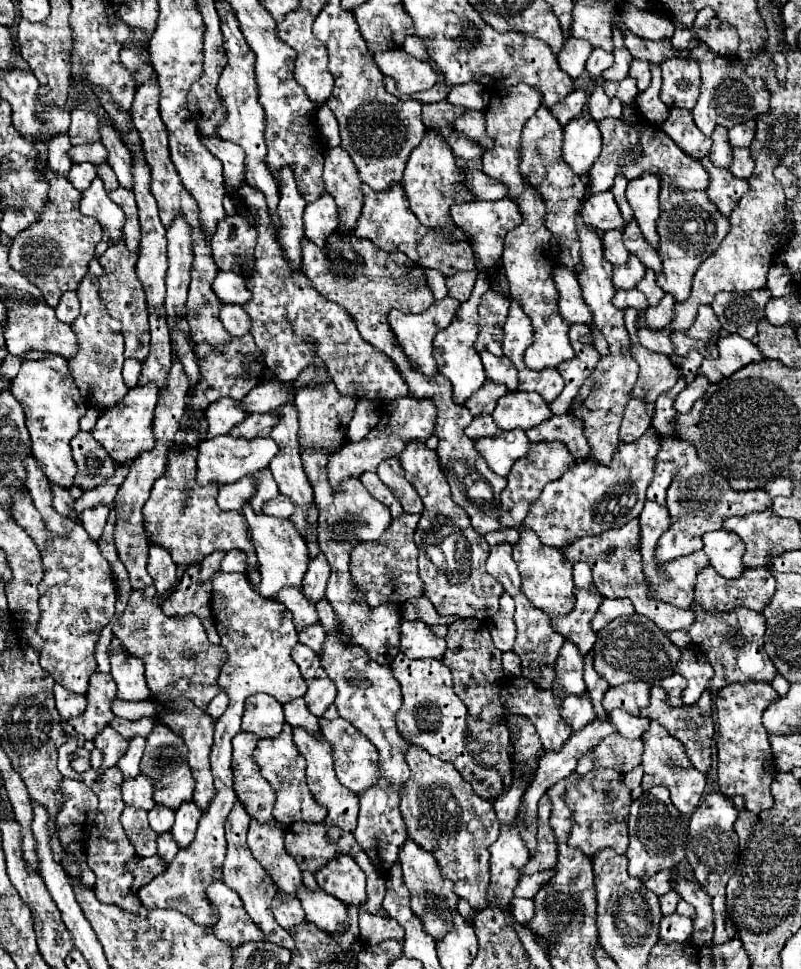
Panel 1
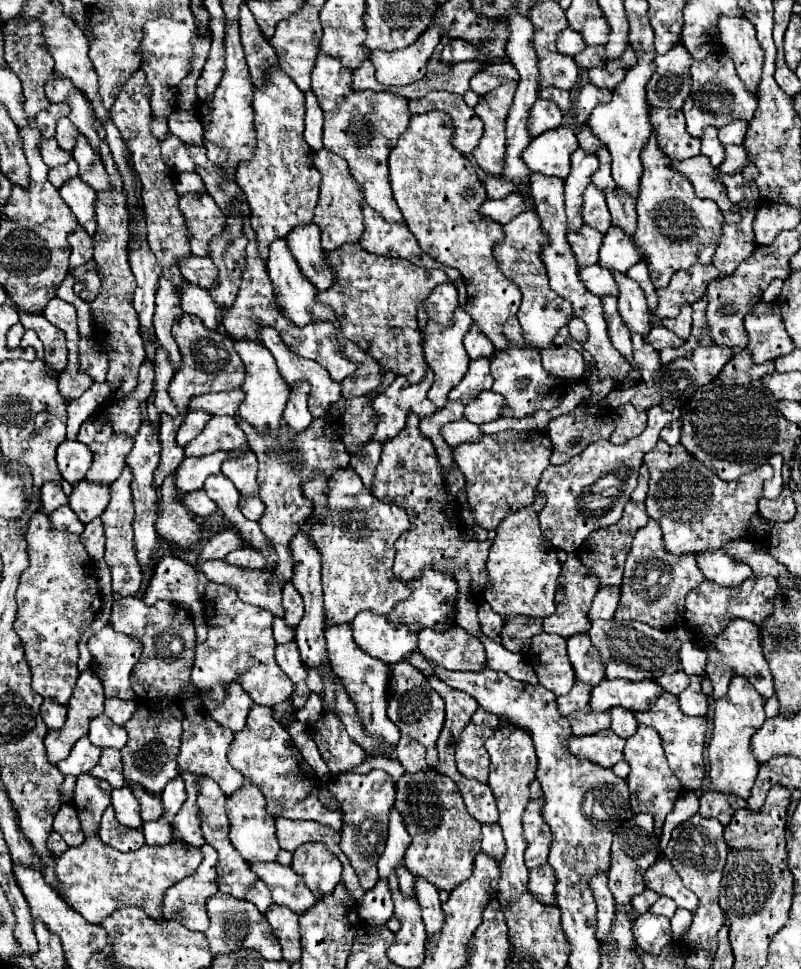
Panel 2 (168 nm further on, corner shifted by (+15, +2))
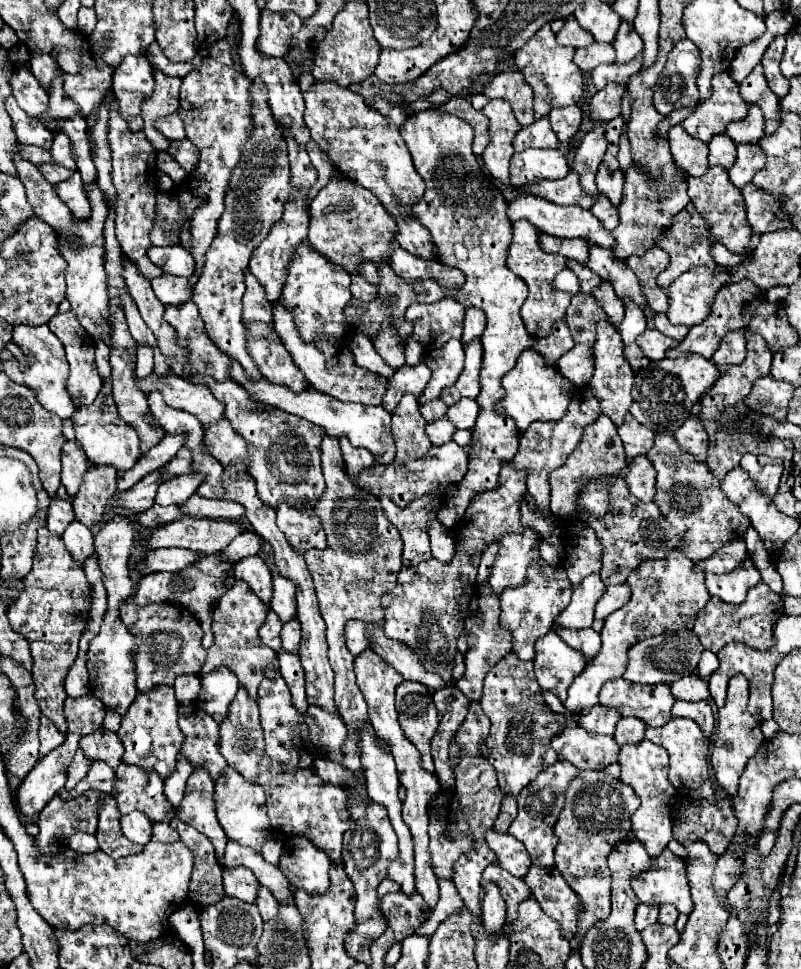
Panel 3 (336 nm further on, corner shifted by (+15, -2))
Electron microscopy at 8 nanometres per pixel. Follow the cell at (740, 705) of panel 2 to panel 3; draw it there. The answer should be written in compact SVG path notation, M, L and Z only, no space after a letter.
M734 675L728 683L726 705L718 711L716 739L714 739L714 747L710 755L716 781L722 789L728 791L728 795L736 795L738 779L744 773L748 759L758 751L762 743L764 743L764 737L760 731L760 723L748 713L748 679L744 679L744 675Z

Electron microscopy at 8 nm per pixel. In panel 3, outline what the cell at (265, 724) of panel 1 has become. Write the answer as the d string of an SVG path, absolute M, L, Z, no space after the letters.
M216 667L216 671L200 677L200 695L198 705L216 721L222 723L222 719L228 713L228 707L238 691L238 679L228 667Z

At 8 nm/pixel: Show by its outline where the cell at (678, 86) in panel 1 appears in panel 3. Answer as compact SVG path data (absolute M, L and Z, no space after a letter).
M682 39L668 53L668 61L656 81L654 105L662 115L678 107L694 107L698 103L696 77L700 73L700 53L690 39Z

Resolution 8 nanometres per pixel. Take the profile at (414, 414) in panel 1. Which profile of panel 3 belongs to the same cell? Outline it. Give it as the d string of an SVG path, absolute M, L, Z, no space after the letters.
M426 363L400 367L388 383L388 391L384 395L384 407L388 411L394 411L394 407L406 393L420 397L428 381L430 381L430 369L426 367Z

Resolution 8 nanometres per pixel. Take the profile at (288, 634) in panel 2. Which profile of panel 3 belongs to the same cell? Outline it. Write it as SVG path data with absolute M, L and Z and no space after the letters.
M268 611L268 617L266 617L264 625L260 627L258 635L260 635L260 641L262 641L264 645L268 645L270 649L274 649L276 653L280 651L280 643L282 643L282 641L280 641L280 629L282 629L282 621L278 619L276 613Z

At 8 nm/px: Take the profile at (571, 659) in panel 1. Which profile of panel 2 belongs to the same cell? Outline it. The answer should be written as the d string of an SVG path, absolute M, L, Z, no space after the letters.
M540 633L532 637L528 659L534 665L540 685L556 697L566 695L574 685L574 671L566 653L566 639L560 635Z

